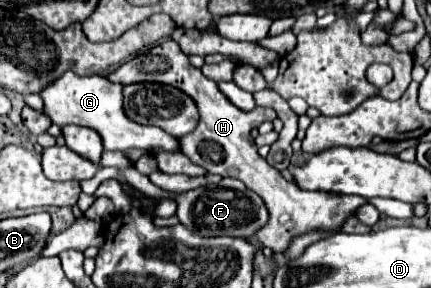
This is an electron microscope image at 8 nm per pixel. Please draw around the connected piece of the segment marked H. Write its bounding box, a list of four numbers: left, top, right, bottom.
[109,39,365,253]

